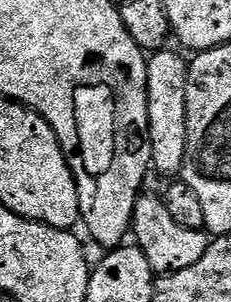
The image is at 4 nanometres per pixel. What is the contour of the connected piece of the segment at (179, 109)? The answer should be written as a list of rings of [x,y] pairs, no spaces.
[[[166,47],[154,52],[145,62],[147,67],[147,119],[151,139],[152,168],[161,173],[181,173],[187,139],[187,75],[189,61]]]

